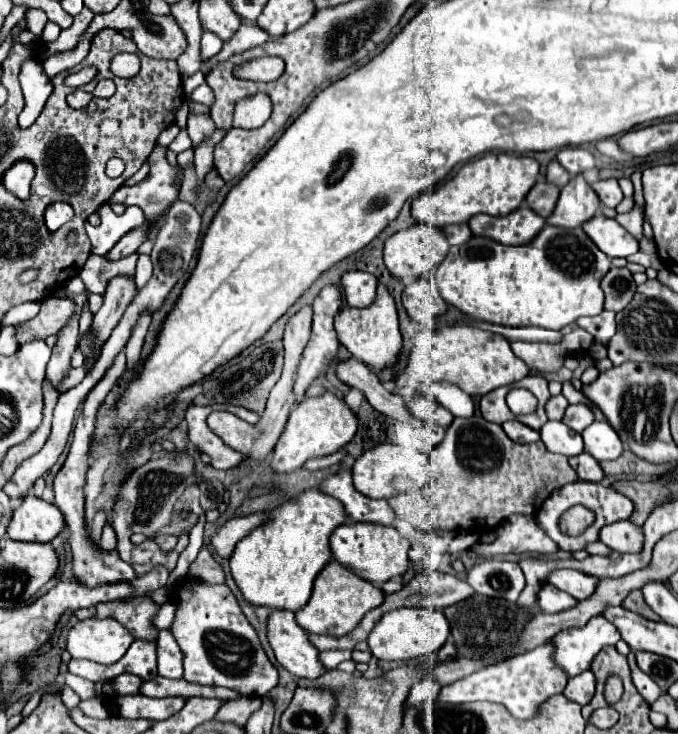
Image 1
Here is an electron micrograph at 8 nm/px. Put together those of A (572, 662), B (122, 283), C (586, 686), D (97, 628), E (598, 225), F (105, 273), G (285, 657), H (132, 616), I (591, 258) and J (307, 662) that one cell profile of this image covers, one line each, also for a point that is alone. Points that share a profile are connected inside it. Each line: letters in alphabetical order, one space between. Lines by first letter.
A
B
C
D
E
F
G J
H
I

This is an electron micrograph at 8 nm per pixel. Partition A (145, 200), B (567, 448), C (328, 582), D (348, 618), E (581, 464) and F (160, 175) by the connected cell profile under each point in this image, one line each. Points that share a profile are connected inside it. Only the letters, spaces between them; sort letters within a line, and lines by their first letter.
A F
B
C D
E

